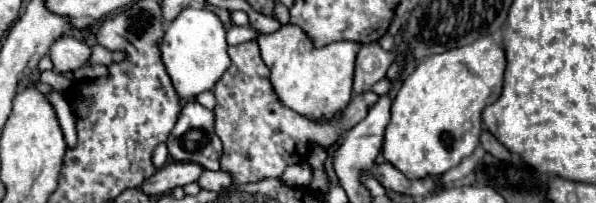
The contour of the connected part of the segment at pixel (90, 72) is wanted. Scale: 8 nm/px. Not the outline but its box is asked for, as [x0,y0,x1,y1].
[72,64,106,80]

